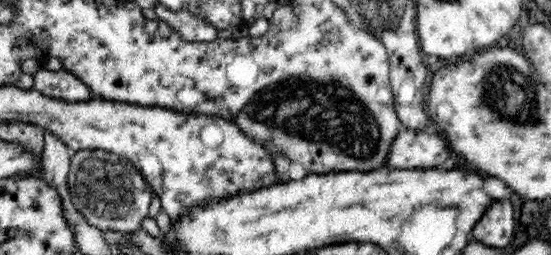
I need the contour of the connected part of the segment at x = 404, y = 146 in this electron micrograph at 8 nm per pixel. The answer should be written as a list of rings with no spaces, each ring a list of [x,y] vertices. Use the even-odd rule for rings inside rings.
[[[428,129],[428,134],[424,130],[400,130],[392,139],[392,146],[390,146],[390,152],[386,156],[386,164],[384,164],[384,167],[402,170],[430,169],[442,164],[448,158],[448,146],[446,146],[446,142],[442,142],[442,138],[438,134],[430,134],[430,130],[434,129]]]

